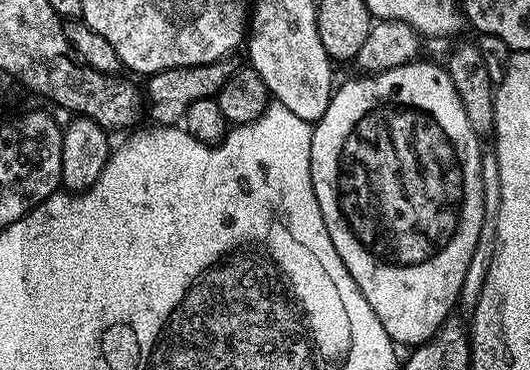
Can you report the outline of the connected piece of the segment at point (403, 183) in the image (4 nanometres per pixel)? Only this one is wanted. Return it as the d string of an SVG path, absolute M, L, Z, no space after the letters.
M417 59L408 62L407 65L399 65L397 69L385 69L383 72L373 72L371 75L360 75L364 77L356 77L353 81L348 81L344 86L337 88L329 100L329 107L319 121L315 122L312 130L312 142L310 143L310 175L312 176L312 186L314 193L318 199L318 207L322 211L322 219L326 223L326 231L330 231L330 239L334 243L334 251L338 251L338 255L342 259L342 263L346 263L346 271L350 271L350 275L354 279L354 283L362 291L362 295L370 303L370 307L374 311L374 315L378 315L378 319L382 323L382 327L386 327L386 335L390 335L393 342L397 346L415 347L428 341L443 324L446 317L449 316L457 308L460 299L460 288L464 285L464 280L468 274L468 268L472 266L472 256L478 247L478 231L482 231L482 219L484 218L483 207L483 185L482 175L480 174L482 151L480 151L481 138L471 129L470 120L466 117L466 111L460 102L458 91L455 90L454 83L448 74L447 68L443 64L431 65L428 61Z

